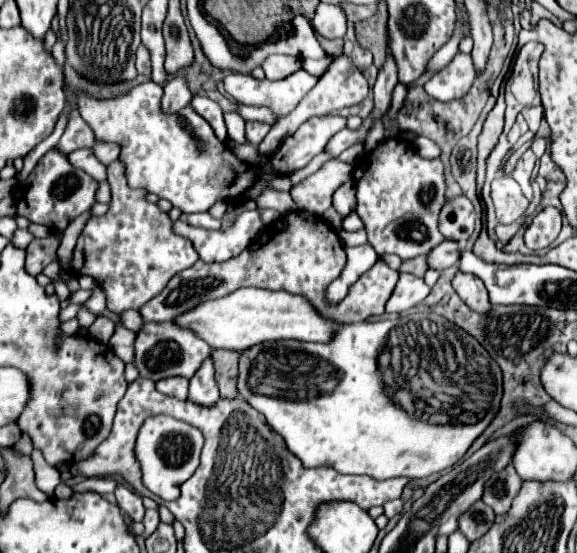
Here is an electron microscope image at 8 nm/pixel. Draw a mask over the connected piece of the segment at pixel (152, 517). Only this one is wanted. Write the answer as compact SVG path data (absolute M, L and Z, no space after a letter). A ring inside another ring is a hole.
M148 509L146 511L146 515L144 515L144 537L148 537L148 535L152 535L154 533L154 529L158 527L158 523L160 523L160 517L158 517L158 511L154 511L154 509Z

